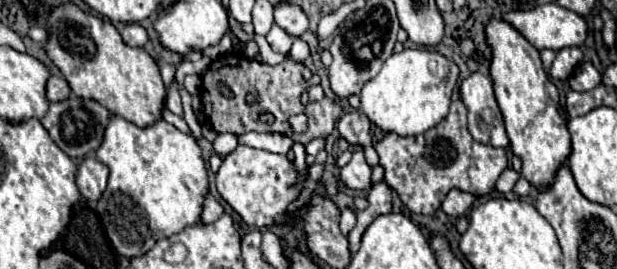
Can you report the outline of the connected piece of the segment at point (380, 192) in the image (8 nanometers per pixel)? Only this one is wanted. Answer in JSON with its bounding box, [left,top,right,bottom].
[347,181,392,253]

